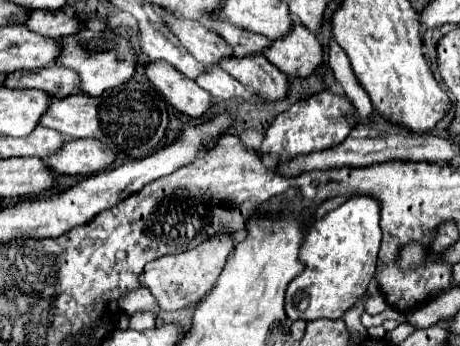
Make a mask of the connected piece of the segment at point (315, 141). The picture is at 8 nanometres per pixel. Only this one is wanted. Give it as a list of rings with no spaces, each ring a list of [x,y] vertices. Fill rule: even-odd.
[[[325,89],[307,99],[297,101],[285,113],[277,115],[277,119],[265,133],[259,153],[263,155],[289,153],[293,157],[293,155],[303,155],[311,151],[323,151],[327,147],[341,143],[349,135],[349,131],[355,127],[355,123],[357,123],[357,117],[355,117],[351,101],[345,95],[337,95]]]

